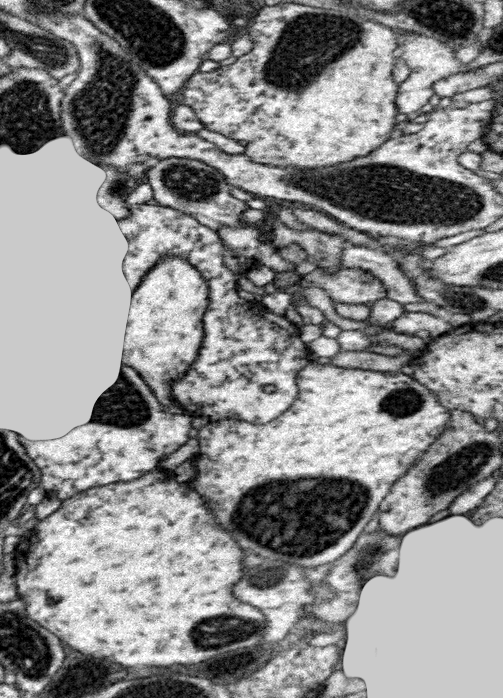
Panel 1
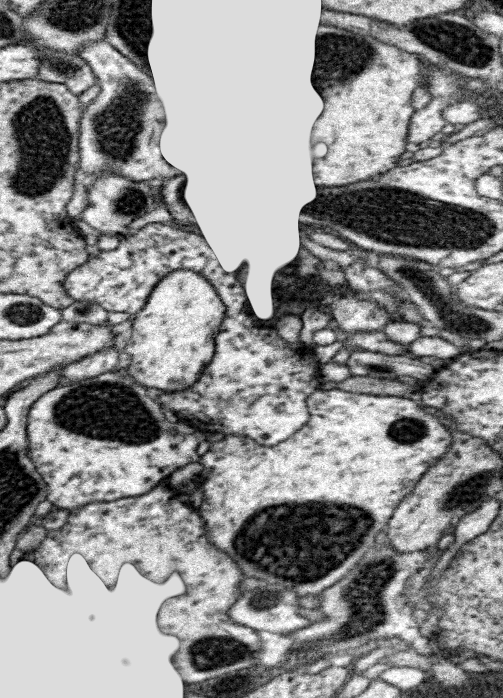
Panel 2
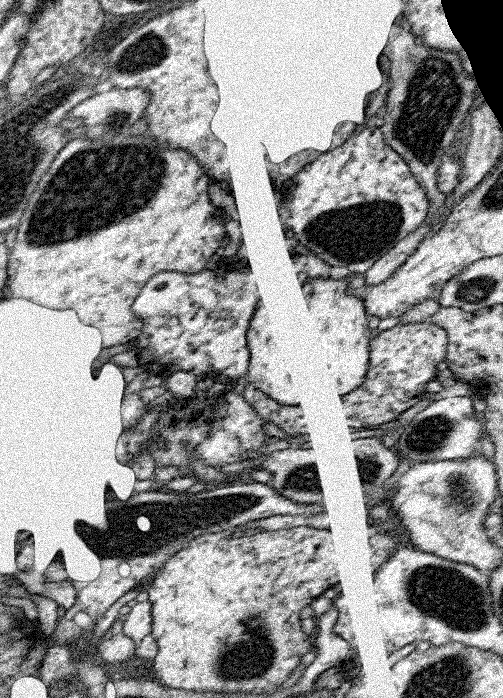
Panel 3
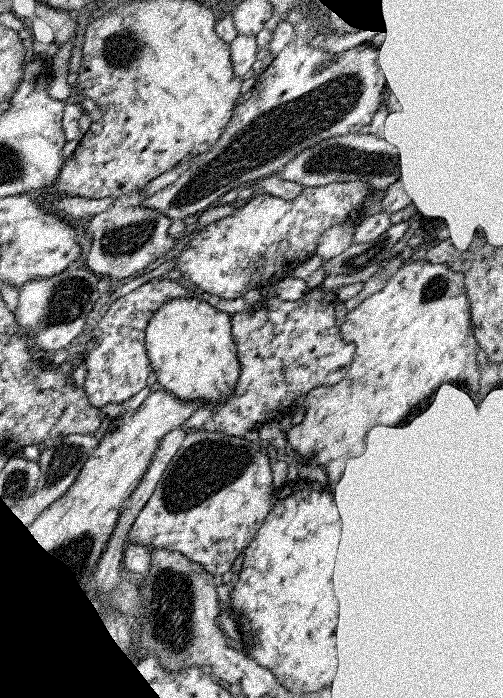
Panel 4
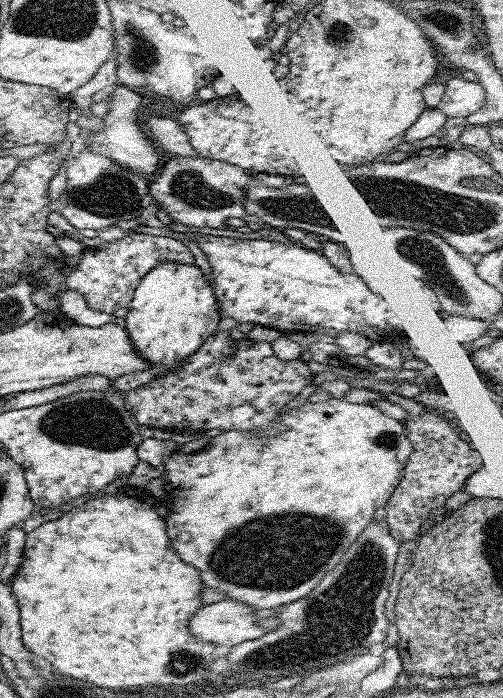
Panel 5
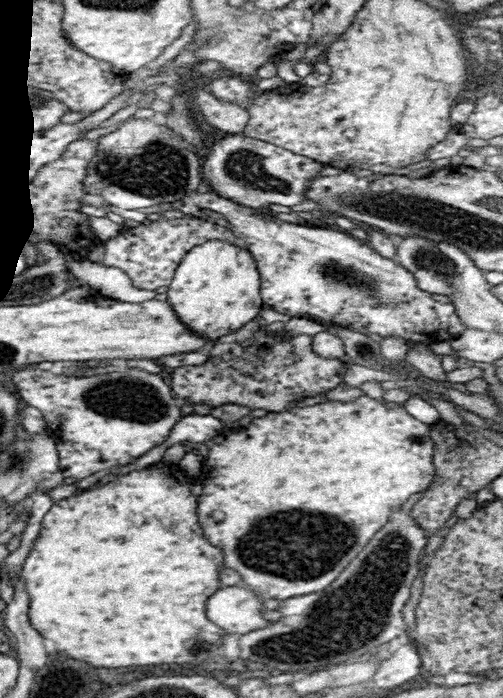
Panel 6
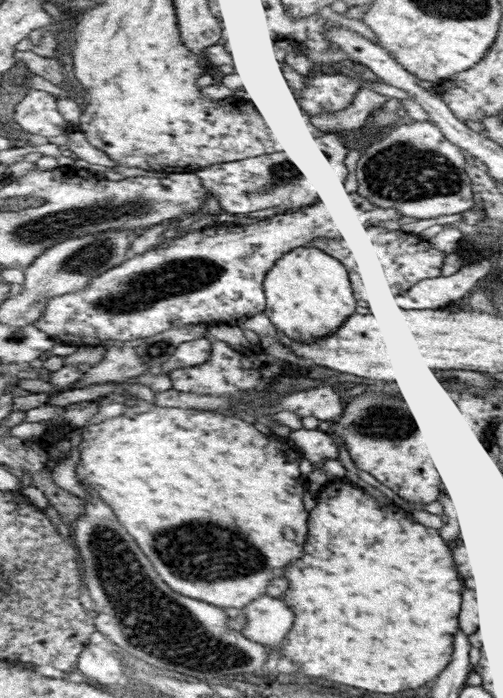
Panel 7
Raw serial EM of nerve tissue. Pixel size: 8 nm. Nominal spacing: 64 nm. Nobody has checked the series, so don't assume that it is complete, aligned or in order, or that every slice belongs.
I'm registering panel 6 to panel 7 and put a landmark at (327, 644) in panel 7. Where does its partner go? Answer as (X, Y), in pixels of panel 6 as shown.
(164, 626)

